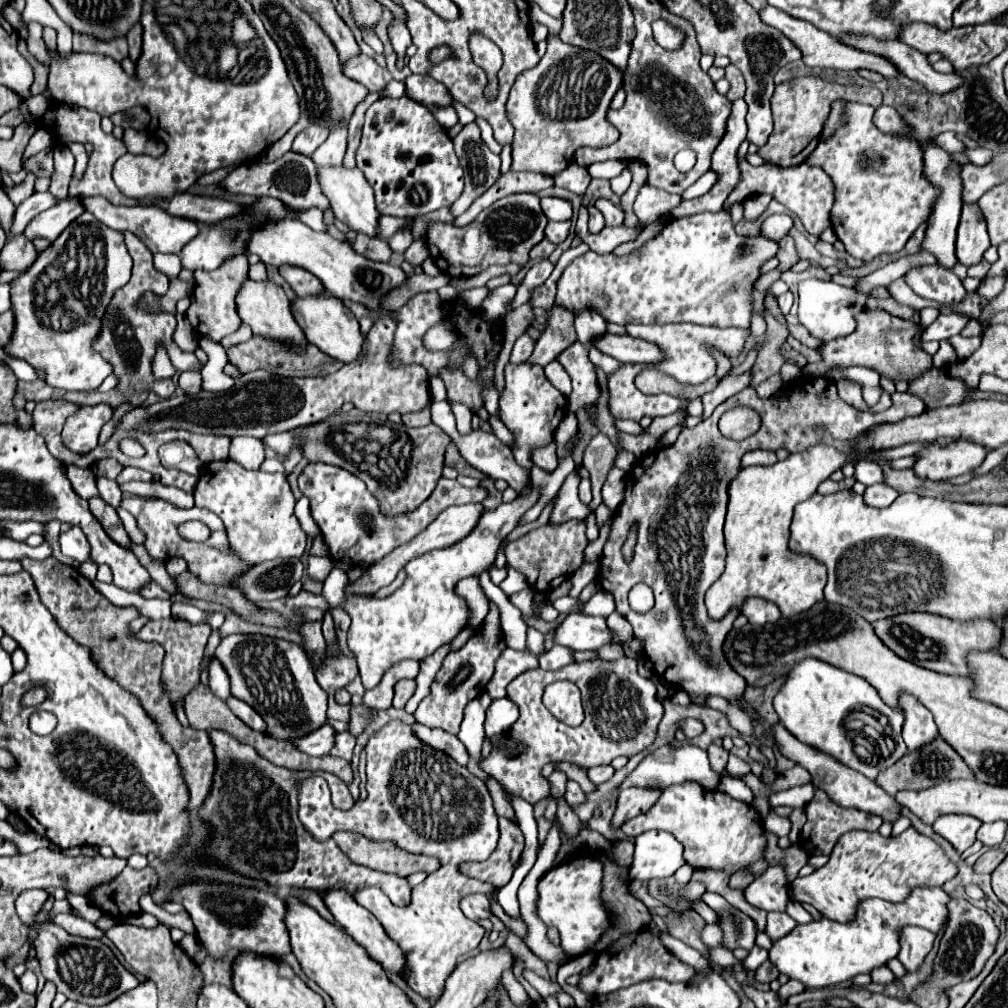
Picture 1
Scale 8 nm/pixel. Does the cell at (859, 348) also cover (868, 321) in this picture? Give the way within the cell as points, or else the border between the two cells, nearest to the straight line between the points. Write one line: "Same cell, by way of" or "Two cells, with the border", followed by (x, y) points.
Same cell, by way of (861, 335)

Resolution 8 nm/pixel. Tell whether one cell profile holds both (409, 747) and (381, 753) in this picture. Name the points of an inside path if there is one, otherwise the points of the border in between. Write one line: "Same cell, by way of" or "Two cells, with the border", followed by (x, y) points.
Same cell, by way of (395, 750)

